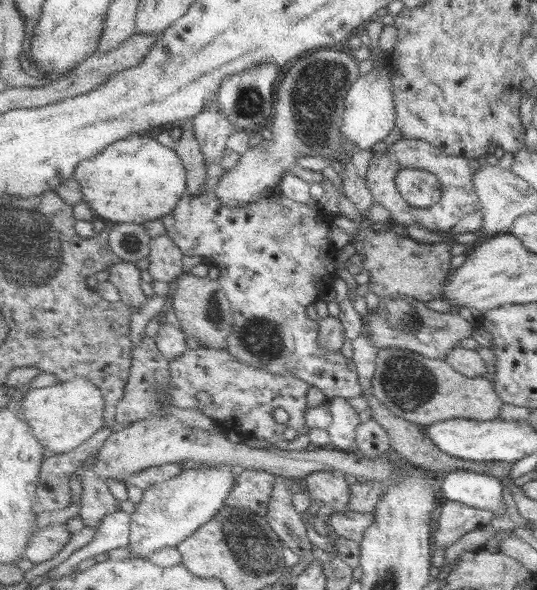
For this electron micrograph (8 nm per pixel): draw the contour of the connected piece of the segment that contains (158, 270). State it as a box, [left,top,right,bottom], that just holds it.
[150,234,186,283]

